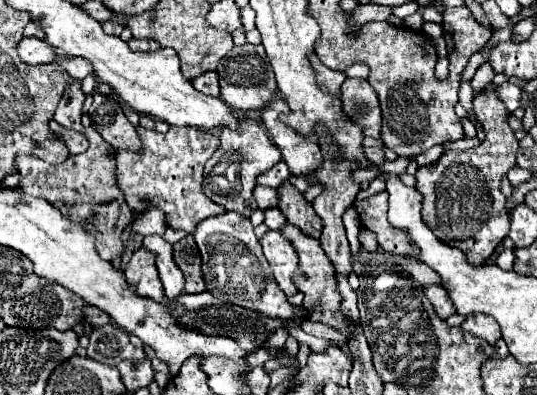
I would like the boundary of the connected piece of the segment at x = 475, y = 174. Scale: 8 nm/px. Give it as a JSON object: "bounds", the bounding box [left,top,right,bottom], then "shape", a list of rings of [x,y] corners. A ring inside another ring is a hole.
{"bounds":[416,85,518,265],"shape":[[[488,85],[472,103],[476,119],[482,123],[486,139],[468,151],[446,151],[436,163],[418,167],[416,189],[422,195],[422,219],[434,235],[464,251],[470,265],[484,265],[494,249],[508,237],[510,215],[506,213],[506,197],[500,191],[502,177],[516,165],[518,139],[508,125],[508,111],[500,103],[496,85]]]}

